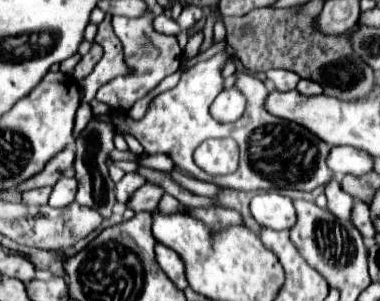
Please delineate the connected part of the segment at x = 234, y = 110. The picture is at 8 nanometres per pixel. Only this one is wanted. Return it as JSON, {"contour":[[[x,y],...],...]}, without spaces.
{"contour":[[[237,87],[223,89],[211,105],[211,115],[221,123],[237,121],[245,113],[245,103],[247,103],[247,99]]]}

